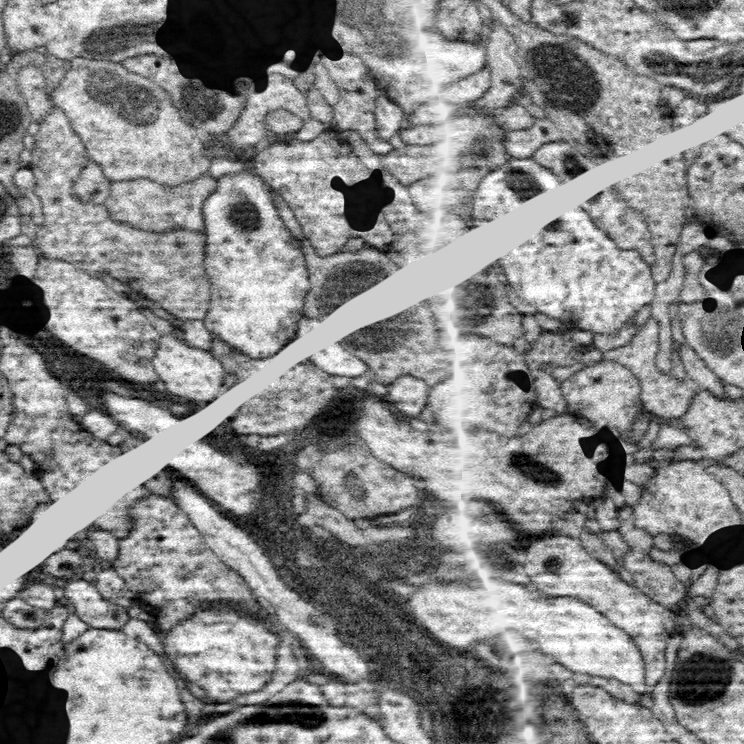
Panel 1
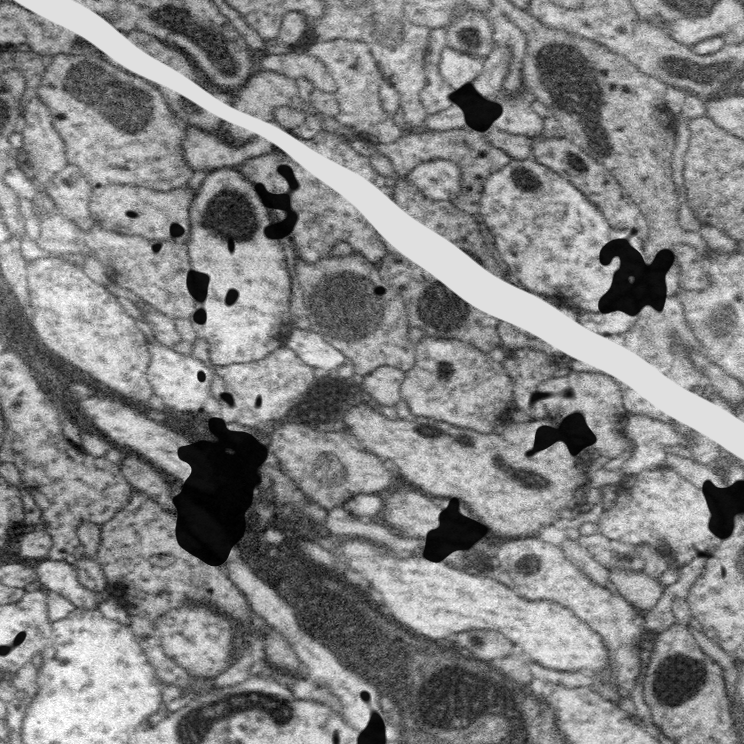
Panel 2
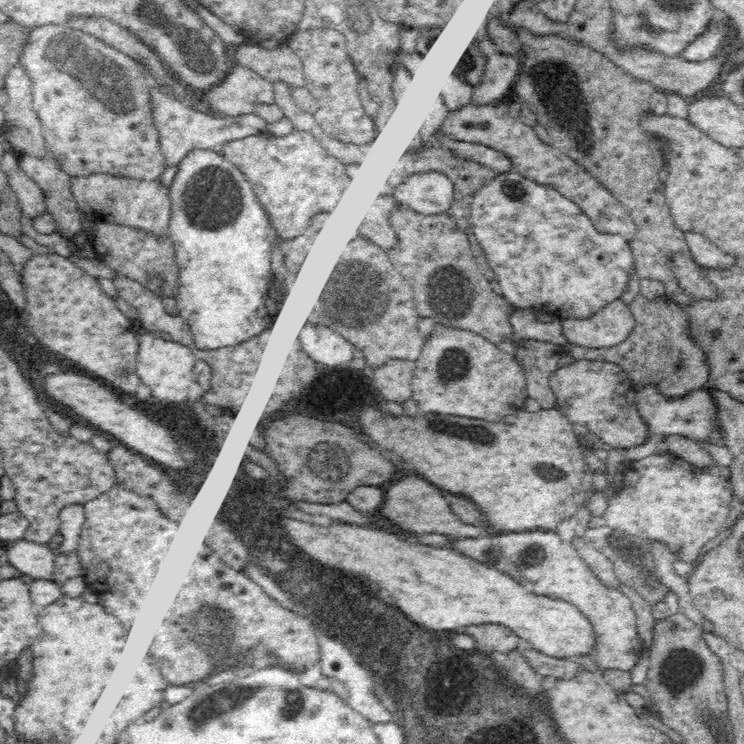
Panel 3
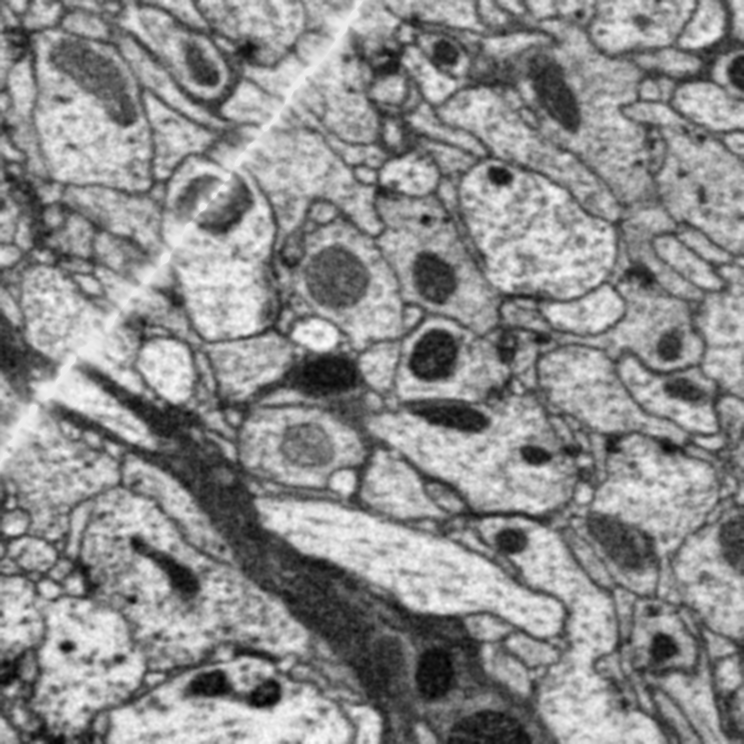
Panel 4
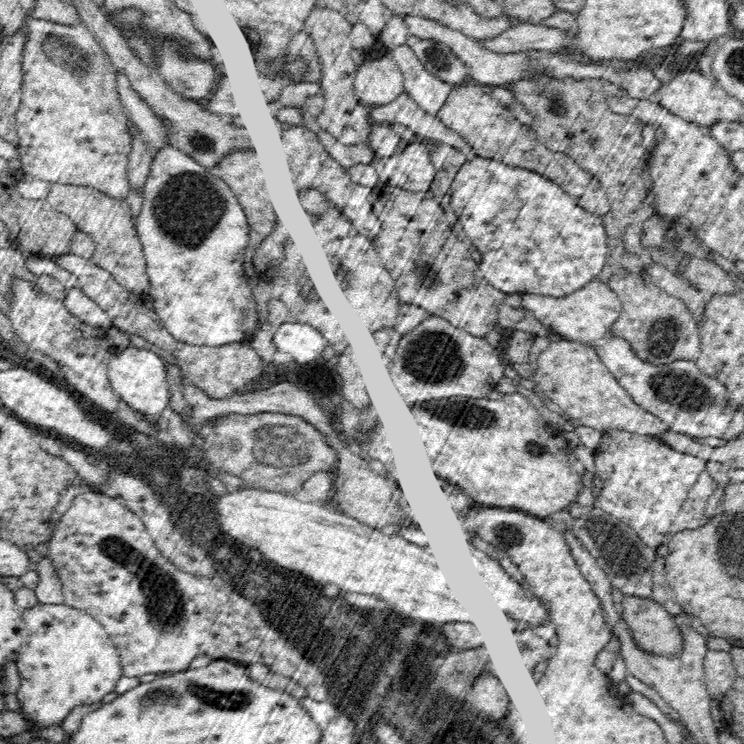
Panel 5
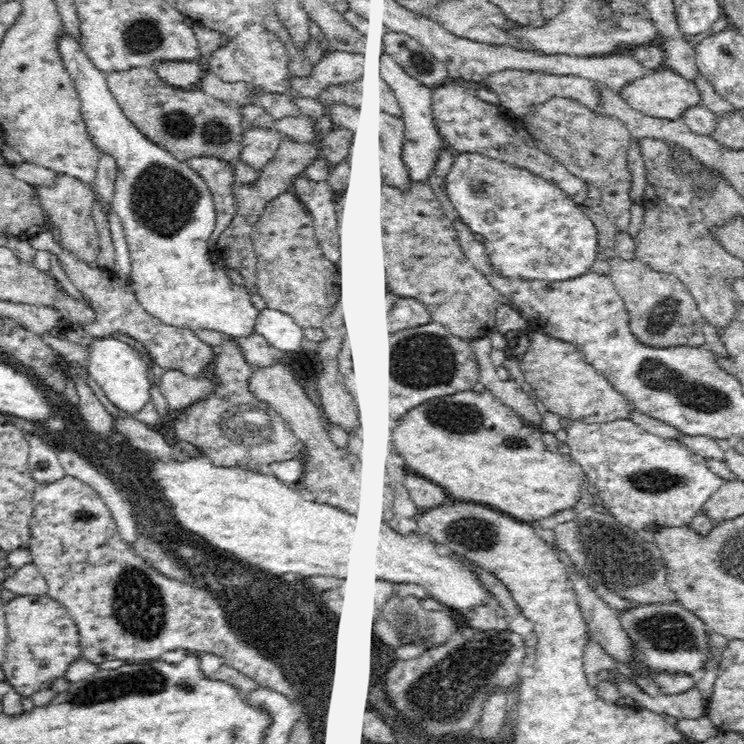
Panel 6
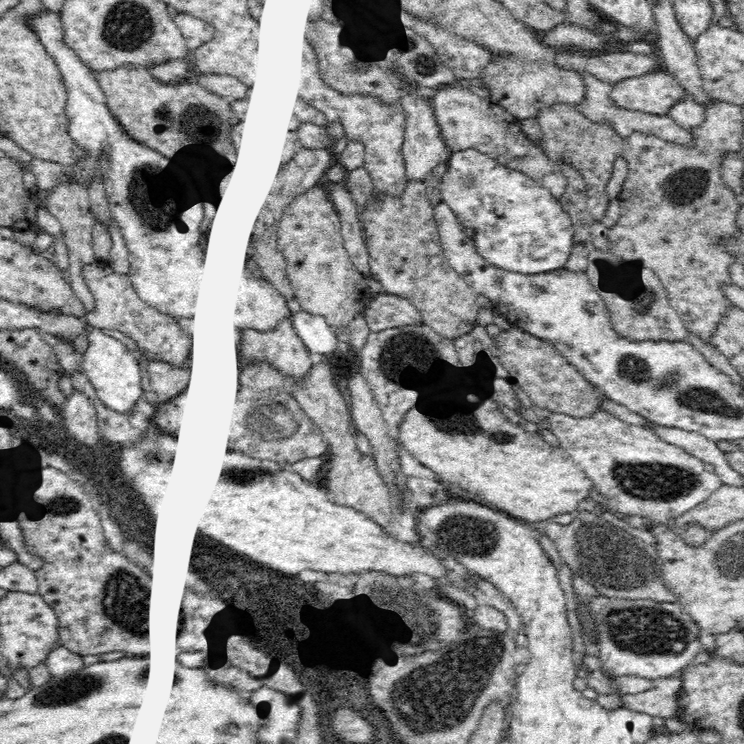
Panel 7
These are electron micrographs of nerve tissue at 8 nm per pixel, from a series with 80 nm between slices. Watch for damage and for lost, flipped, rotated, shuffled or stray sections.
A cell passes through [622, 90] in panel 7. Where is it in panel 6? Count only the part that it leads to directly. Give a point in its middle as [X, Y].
[663, 95]

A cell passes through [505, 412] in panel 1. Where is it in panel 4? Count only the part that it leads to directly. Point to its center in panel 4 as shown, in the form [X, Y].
[441, 361]

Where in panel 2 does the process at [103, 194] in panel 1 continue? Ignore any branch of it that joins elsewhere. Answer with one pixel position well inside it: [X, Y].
[73, 193]

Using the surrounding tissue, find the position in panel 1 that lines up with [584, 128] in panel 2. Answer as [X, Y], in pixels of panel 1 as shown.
[569, 122]

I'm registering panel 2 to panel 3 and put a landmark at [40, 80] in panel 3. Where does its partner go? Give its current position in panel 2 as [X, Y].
[49, 99]

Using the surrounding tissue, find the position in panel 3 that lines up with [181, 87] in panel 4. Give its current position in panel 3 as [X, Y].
[170, 74]

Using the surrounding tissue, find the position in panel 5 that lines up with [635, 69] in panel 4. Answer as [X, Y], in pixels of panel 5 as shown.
[641, 70]

